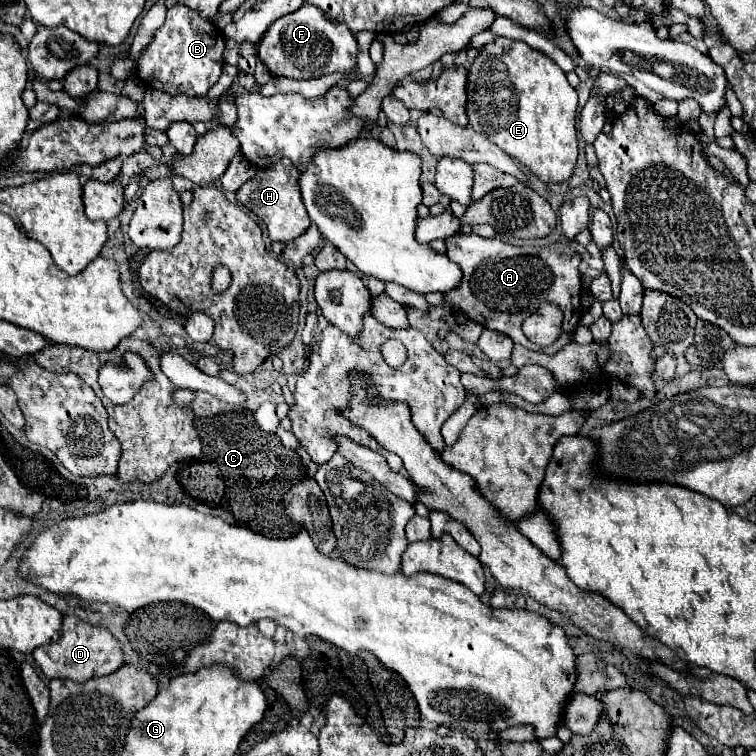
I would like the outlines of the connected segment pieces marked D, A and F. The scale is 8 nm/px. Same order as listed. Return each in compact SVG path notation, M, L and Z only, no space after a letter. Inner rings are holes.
M65 616L63 618L63 634L57 642L45 644L33 650L33 658L41 672L51 678L67 678L73 682L87 682L89 678L103 676L115 672L119 666L123 666L123 652L119 642L113 634L109 634L105 628L91 626L77 616Z
M461 232L445 238L445 246L447 246L449 260L459 264L463 272L463 280L459 288L453 288L451 292L443 294L441 306L429 306L427 314L433 320L445 322L447 316L463 314L465 318L477 322L479 326L501 332L509 336L513 342L543 354L555 354L573 342L573 332L583 316L583 306L581 306L583 284L577 270L581 256L577 252L573 252L569 246L563 244L545 246L545 248L511 246L501 242L499 238L481 238L477 234L461 234ZM573 294L575 294L575 312L573 312ZM543 300L555 302L565 314L563 336L549 348L541 348L533 344L531 340L527 340L527 336L523 336L521 330L523 320L531 312L535 312Z
M303 4L299 10L275 20L257 44L261 62L273 76L285 76L295 80L321 78L331 72L353 70L357 62L357 40L345 24L335 24L319 8Z

